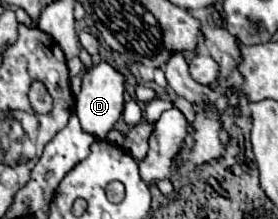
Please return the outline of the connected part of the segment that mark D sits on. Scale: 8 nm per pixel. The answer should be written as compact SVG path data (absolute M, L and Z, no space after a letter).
M107 61L83 69L83 83L81 83L81 93L77 95L77 109L75 109L83 131L95 135L97 139L105 139L107 131L113 129L117 119L121 117L125 103L123 95L125 95L125 75Z

